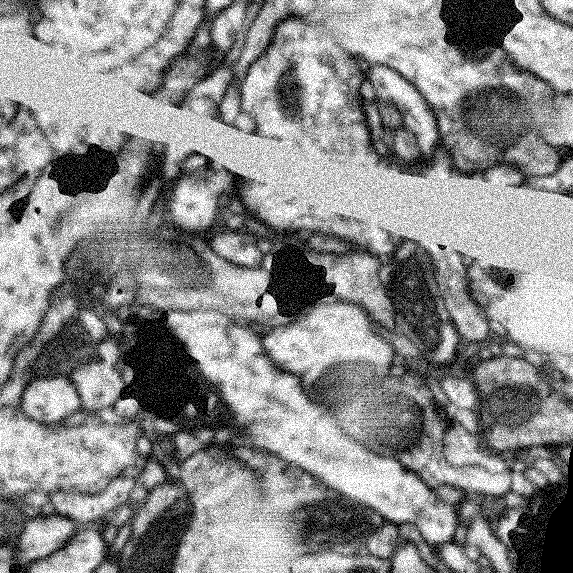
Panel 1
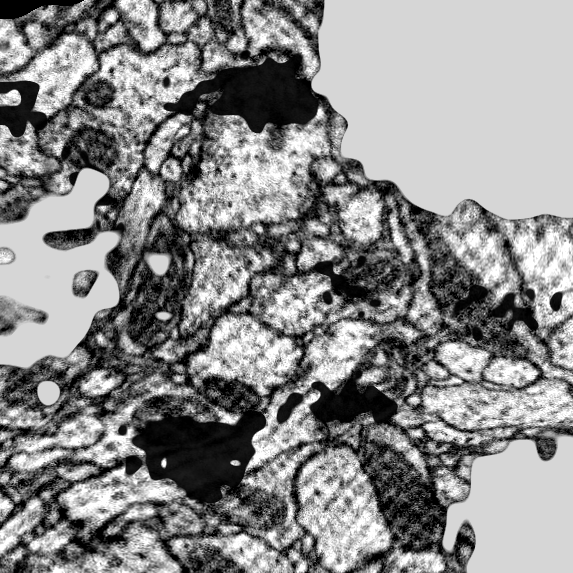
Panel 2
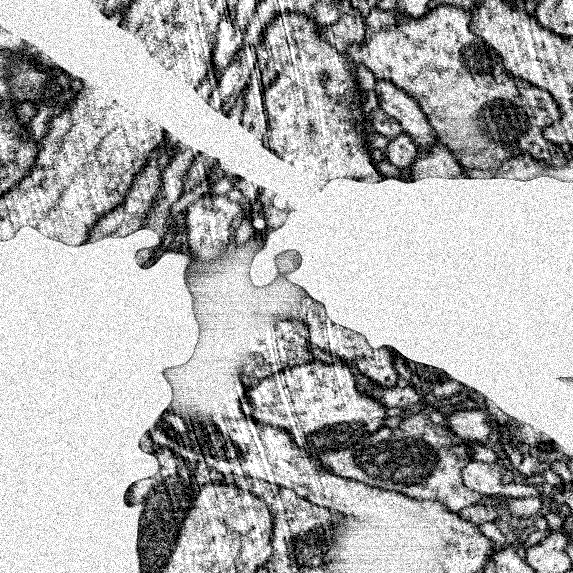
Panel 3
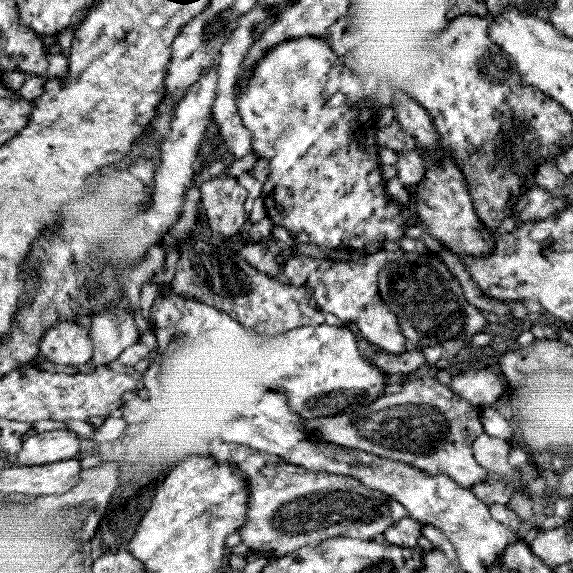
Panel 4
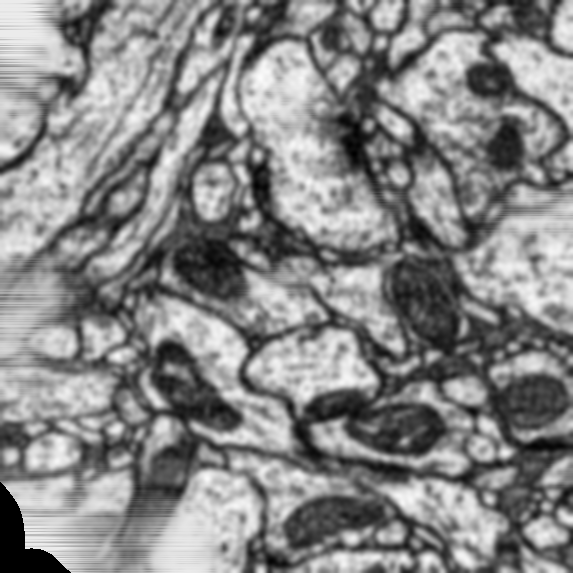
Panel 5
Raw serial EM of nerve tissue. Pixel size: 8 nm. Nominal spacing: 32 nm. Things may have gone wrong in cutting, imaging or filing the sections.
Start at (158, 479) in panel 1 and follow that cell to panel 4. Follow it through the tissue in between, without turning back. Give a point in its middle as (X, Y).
(137, 412)

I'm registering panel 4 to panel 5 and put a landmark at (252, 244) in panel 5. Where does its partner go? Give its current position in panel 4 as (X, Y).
(262, 251)

